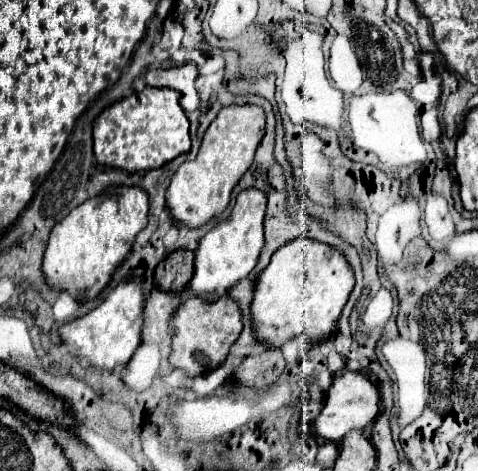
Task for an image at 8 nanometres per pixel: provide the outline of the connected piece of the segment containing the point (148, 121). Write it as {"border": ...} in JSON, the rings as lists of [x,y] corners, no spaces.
{"border":[[[146,88],[142,92],[134,92],[128,98],[112,104],[106,108],[96,120],[94,120],[94,154],[98,164],[124,170],[128,174],[140,172],[140,170],[154,170],[162,168],[170,160],[174,160],[180,154],[186,154],[190,150],[190,124],[186,118],[186,112],[180,106],[180,94],[170,88]]]}

